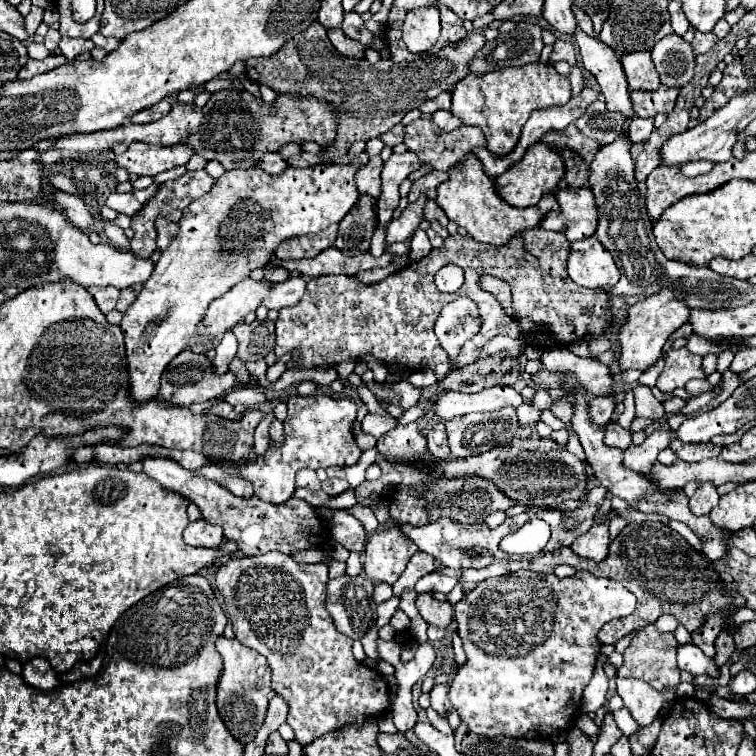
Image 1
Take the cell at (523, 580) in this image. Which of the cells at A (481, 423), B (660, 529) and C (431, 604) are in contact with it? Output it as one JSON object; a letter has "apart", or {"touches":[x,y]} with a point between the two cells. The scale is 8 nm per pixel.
{"A":"apart","B":{"touches":[622,585]},"C":{"touches":[453,613]}}

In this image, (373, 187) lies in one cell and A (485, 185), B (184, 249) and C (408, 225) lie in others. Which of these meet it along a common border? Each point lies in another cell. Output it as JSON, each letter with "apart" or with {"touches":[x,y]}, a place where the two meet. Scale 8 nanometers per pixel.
{"A":"apart","B":{"touches":[355,181]},"C":"apart"}

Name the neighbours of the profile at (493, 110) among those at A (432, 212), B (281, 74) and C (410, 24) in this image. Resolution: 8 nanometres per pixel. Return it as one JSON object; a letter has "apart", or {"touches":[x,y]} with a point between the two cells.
{"A":"apart","B":{"touches":[458,82]},"C":"apart"}

